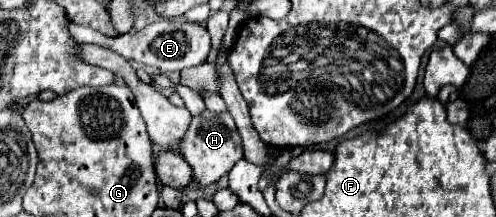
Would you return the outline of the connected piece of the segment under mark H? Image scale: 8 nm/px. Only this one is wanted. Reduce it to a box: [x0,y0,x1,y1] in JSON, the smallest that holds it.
[180,110,244,186]

